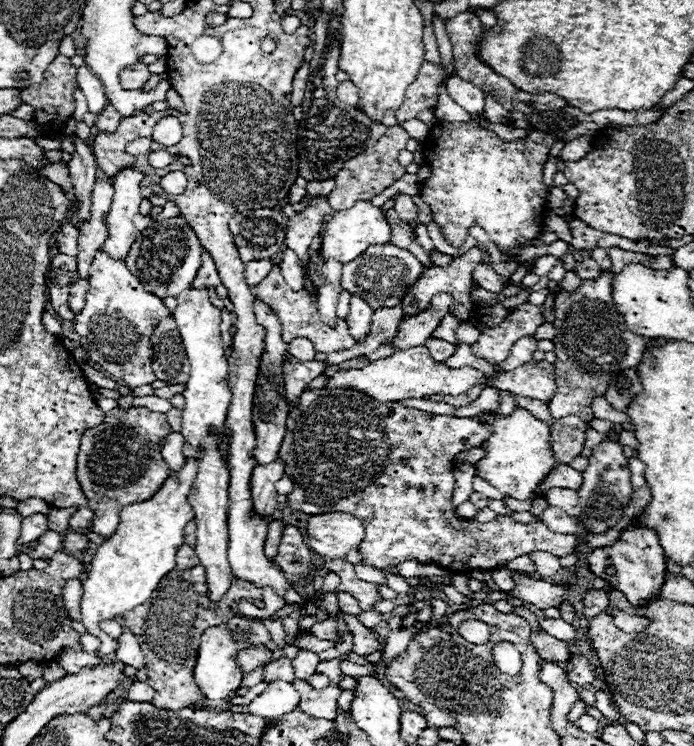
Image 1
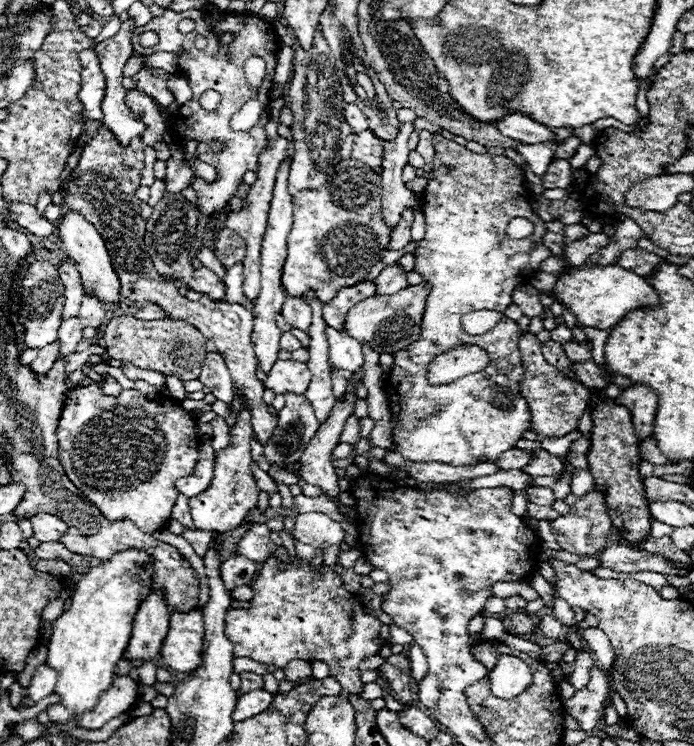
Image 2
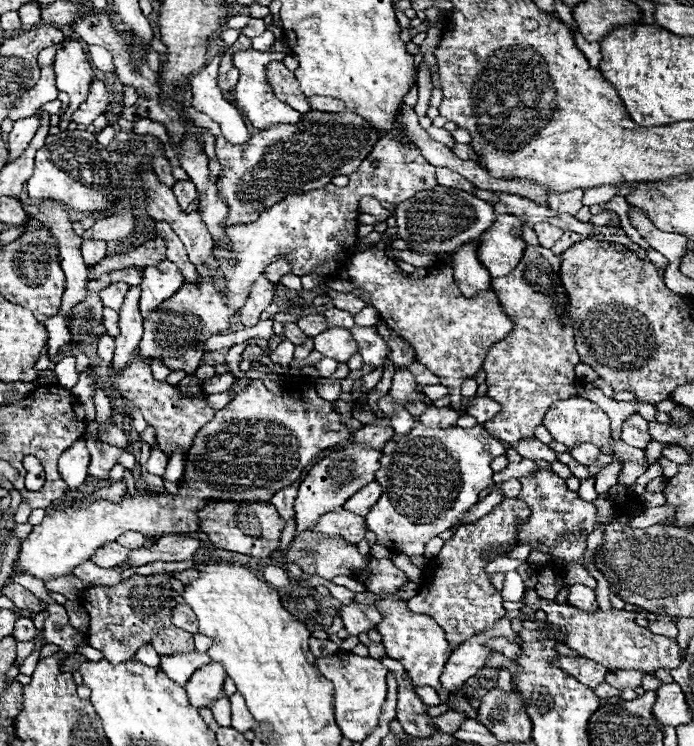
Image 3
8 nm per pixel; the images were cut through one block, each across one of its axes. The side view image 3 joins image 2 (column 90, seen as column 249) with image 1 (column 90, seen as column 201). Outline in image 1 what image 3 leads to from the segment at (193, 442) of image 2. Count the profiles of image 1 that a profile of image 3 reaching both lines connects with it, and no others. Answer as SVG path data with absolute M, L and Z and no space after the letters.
M114 408L106 412L102 426L86 430L78 454L78 480L94 512L94 534L110 538L118 528L120 510L126 504L152 498L170 476L170 468L160 454L160 440L170 432L172 428L166 422L166 414L150 412L148 408Z

